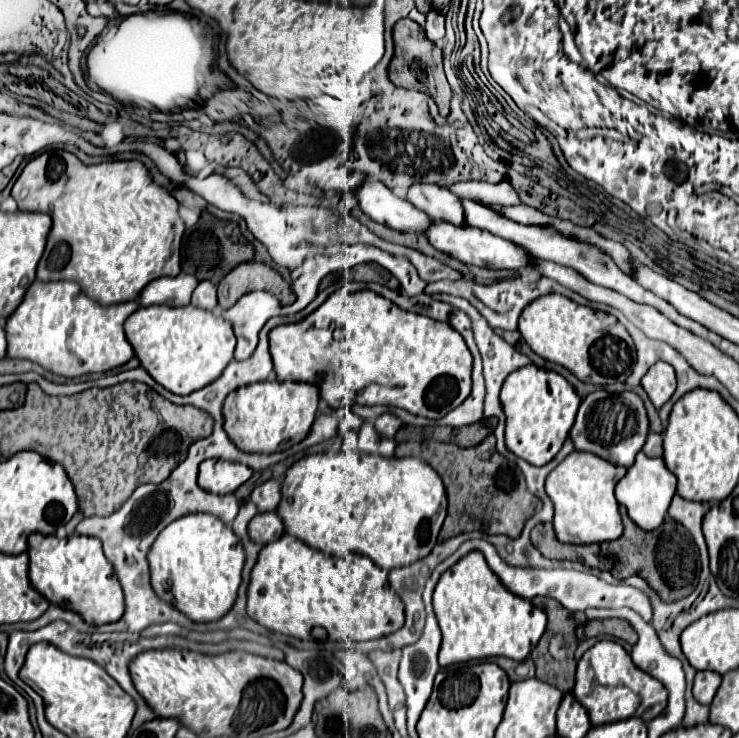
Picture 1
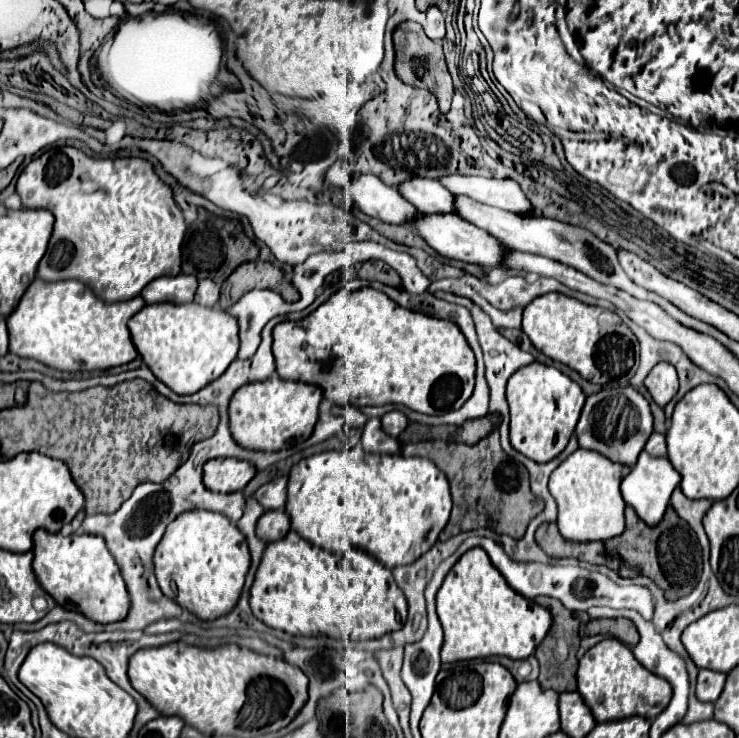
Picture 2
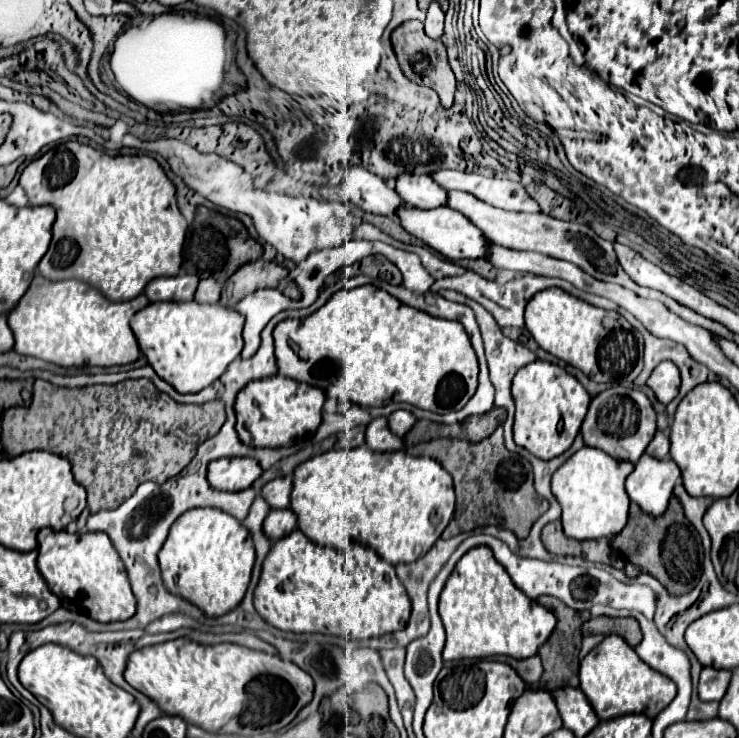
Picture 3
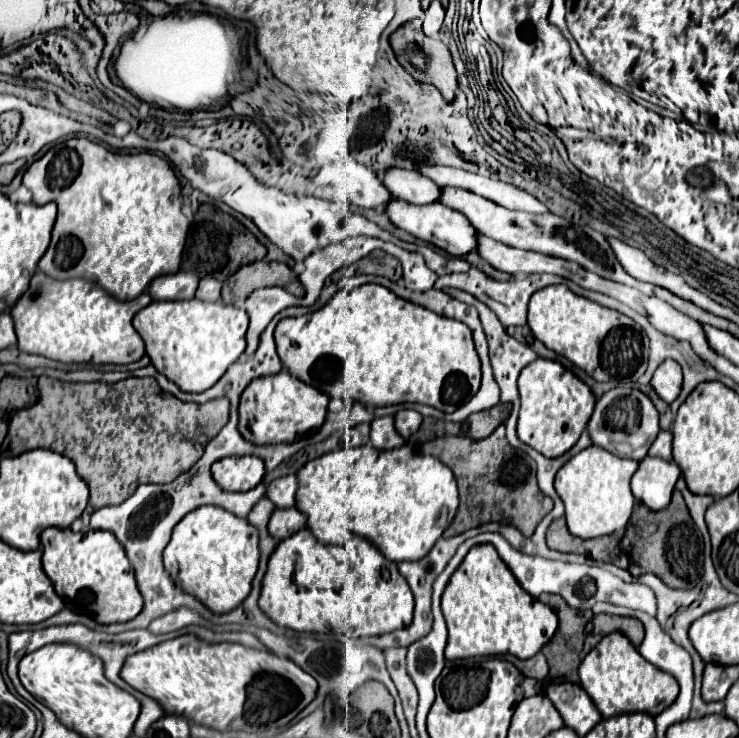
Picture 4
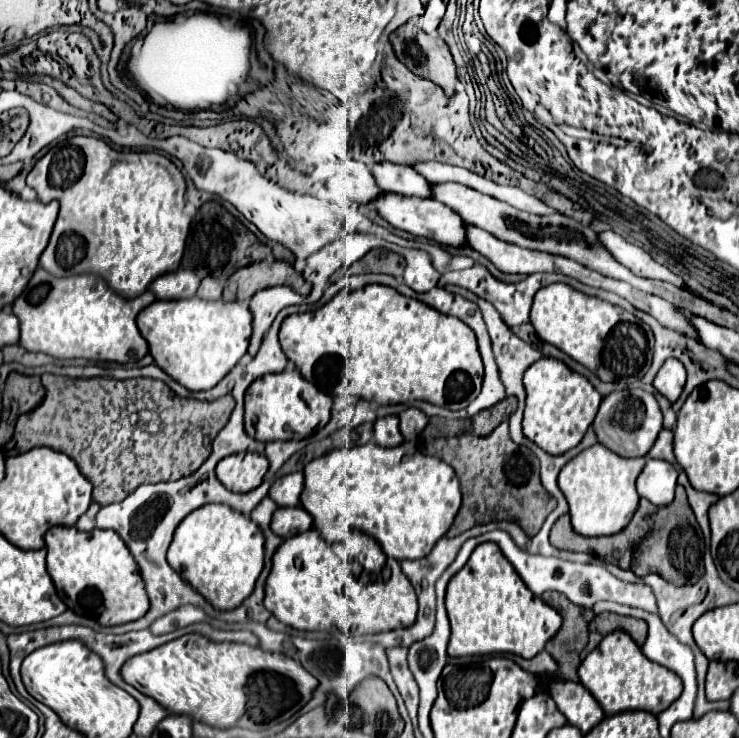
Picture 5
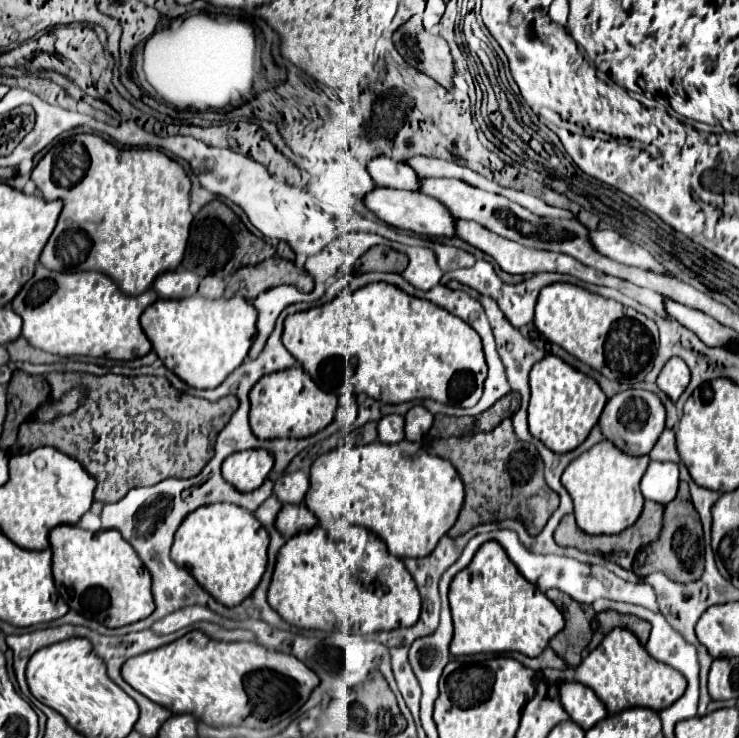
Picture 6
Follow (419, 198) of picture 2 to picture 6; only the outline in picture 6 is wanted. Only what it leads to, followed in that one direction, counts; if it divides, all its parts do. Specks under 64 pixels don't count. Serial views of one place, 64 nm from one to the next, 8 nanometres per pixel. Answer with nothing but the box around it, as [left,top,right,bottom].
[366,156,420,190]

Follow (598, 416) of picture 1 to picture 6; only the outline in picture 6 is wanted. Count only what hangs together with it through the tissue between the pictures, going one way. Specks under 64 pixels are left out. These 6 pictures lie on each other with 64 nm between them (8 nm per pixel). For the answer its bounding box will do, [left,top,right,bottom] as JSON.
[598,390,666,456]

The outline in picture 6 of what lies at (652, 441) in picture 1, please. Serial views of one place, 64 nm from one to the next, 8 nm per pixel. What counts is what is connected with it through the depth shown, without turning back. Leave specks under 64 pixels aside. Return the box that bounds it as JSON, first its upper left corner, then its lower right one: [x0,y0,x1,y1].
[648,428,680,462]

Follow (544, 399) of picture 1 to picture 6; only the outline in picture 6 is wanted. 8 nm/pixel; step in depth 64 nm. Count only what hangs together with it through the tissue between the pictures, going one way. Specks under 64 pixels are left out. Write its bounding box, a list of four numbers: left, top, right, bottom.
[528,354,608,454]

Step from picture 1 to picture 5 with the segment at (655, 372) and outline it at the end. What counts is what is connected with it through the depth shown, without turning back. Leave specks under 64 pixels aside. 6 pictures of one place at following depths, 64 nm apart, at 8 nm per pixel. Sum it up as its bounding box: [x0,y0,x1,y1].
[654,358,686,402]

